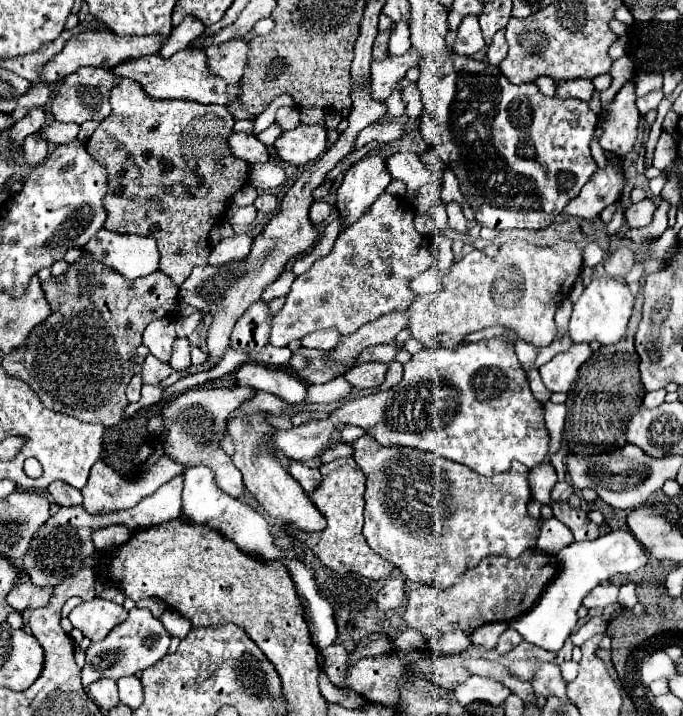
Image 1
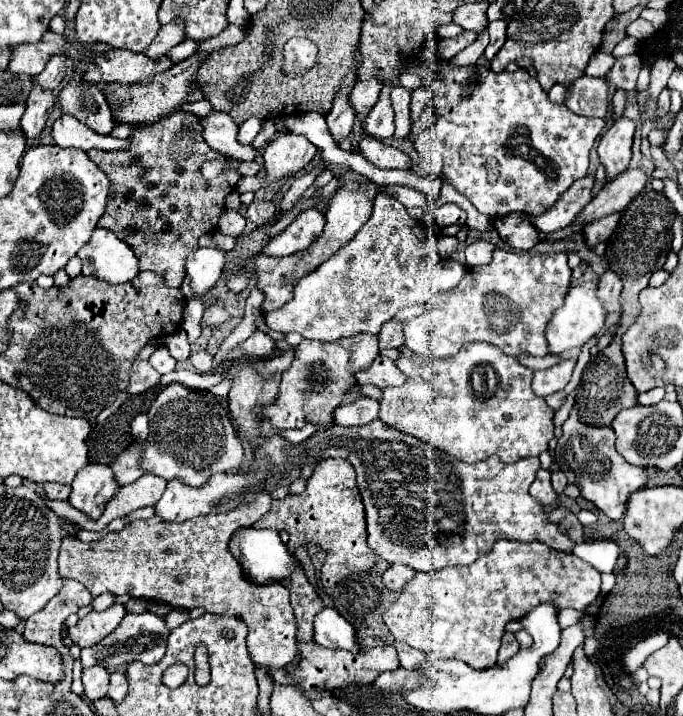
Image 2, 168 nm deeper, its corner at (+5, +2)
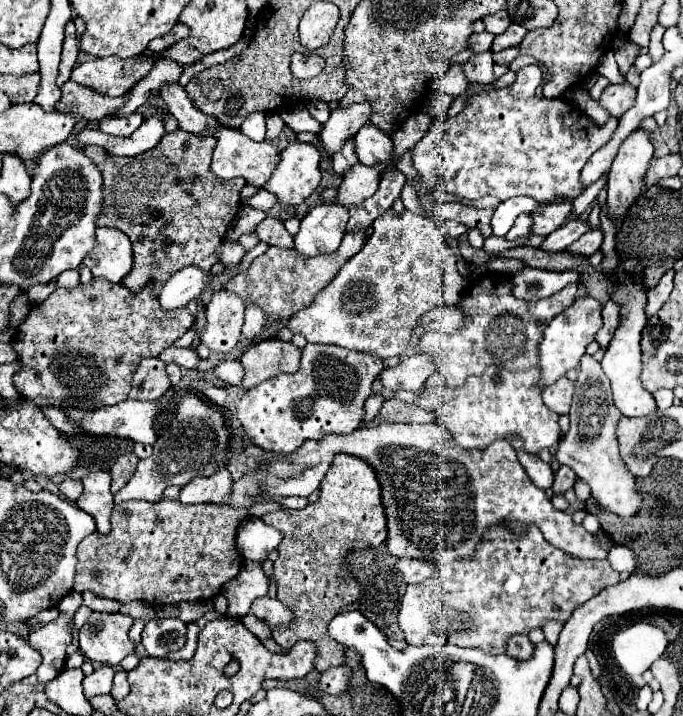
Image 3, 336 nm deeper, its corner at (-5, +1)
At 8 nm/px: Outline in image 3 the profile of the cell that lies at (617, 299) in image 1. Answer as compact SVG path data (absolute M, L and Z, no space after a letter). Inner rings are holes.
M586 295L586 297L576 299L566 311L562 311L558 317L554 317L550 321L550 325L544 331L544 339L540 343L540 361L538 361L540 379L538 379L538 389L550 387L554 381L564 377L570 369L578 367L580 357L586 353L586 345L590 341L594 341L596 331L602 327L600 311L602 311L602 305L596 299Z

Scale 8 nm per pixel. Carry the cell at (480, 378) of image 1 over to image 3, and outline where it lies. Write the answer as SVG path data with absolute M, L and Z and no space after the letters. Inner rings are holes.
M490 365L482 377L468 377L466 385L460 389L422 387L418 407L434 411L440 421L452 431L454 441L464 447L486 447L496 439L506 439L510 433L518 433L524 441L528 453L538 453L542 447L554 447L560 439L558 415L548 411L542 403L540 389L534 387L540 371L532 369L526 373L510 373L504 367Z

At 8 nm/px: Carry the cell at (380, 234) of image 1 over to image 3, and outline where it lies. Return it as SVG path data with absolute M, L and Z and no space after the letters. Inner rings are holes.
M408 209L400 215L388 211L376 219L366 245L344 263L316 301L298 311L286 327L302 333L308 343L338 345L380 359L402 355L422 313L442 301L446 257L446 235L436 221Z

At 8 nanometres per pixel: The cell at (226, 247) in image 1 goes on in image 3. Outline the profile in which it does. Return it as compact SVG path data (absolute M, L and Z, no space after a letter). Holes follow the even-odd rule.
M184 267L178 273L172 273L172 277L164 283L160 289L158 301L164 311L174 311L184 305L188 305L196 295L202 295L210 283L206 281L208 273L204 273L200 267Z

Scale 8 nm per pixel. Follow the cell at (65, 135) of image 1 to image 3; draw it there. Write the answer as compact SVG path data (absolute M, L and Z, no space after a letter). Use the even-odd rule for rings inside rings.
M150 117L140 125L138 131L132 133L132 137L112 137L102 131L82 129L78 133L78 143L80 145L98 145L104 151L108 151L110 155L134 157L134 155L140 155L140 153L152 149L154 145L158 145L158 141L164 135L166 135L166 129L164 129L162 117Z

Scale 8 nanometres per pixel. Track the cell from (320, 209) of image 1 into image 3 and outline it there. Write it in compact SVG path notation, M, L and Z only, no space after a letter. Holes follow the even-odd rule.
M334 203L316 205L300 225L294 237L294 249L306 257L334 253L346 233L348 211Z

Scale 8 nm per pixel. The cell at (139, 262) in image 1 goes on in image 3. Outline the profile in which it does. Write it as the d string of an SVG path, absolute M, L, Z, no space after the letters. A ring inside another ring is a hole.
M96 229L96 245L84 257L84 265L90 267L94 277L104 277L110 283L120 283L120 279L132 267L132 245L126 235L118 229Z

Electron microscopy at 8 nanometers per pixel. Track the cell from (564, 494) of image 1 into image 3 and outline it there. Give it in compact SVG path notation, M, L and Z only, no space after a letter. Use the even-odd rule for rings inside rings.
M562 465L562 467L556 471L556 475L554 475L554 485L552 485L552 491L554 491L556 495L566 493L568 489L572 489L574 481L576 481L576 473L574 473L570 467Z

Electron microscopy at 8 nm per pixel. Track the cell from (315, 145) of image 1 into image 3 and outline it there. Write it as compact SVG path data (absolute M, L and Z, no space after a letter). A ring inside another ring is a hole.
M290 143L282 151L282 159L264 185L274 193L282 209L298 207L320 185L320 151L310 143Z

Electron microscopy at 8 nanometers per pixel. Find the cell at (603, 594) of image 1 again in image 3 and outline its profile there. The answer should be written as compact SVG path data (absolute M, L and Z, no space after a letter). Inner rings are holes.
M502 521L486 531L474 557L454 565L438 565L426 581L408 585L398 623L408 645L440 647L452 643L502 655L512 635L542 629L548 619L564 623L578 605L618 581L618 571L608 561L572 557L550 545L534 525L526 533L510 533Z

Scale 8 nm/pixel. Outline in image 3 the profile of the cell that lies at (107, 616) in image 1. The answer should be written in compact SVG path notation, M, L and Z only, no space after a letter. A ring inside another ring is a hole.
M92 613L80 629L80 653L94 663L120 665L134 651L128 637L134 619L122 613Z

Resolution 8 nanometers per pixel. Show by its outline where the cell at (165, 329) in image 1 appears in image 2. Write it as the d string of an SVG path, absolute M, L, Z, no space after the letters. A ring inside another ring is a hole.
M158 346L158 348L154 350L154 354L150 356L148 362L150 362L160 374L172 372L172 370L176 368L176 360L172 360L172 356L170 356L170 352L168 352L166 346Z

